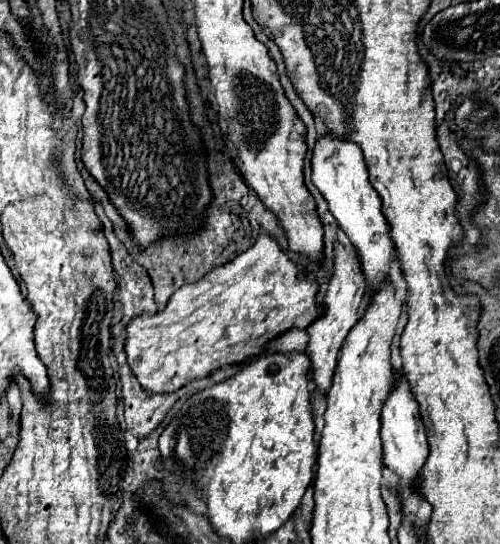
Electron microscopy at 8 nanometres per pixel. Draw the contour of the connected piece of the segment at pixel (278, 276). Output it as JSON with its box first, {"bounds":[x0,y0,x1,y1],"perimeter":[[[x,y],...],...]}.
{"bounds":[126,234,320,392],"perimeter":[[[260,234],[258,240],[234,260],[212,268],[202,280],[184,284],[176,290],[168,306],[154,316],[138,316],[126,328],[126,354],[128,364],[138,382],[150,392],[174,392],[194,378],[204,378],[216,368],[226,364],[244,362],[258,356],[264,346],[290,328],[304,328],[320,308],[316,308],[318,284],[296,270],[288,256],[280,250],[276,240],[268,234]]]}

